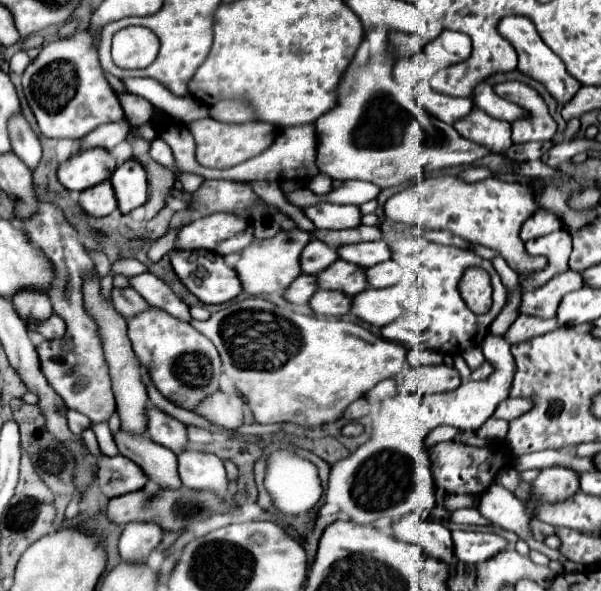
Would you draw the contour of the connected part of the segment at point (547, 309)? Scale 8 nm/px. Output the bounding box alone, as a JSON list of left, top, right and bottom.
[520,269,584,319]

